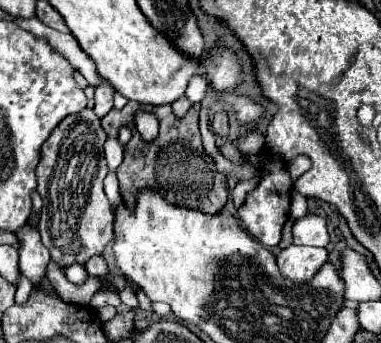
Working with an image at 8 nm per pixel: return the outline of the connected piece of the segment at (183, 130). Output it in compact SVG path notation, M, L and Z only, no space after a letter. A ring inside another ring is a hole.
M127 102L121 110L111 110L103 120L105 132L119 132L121 126L129 126L133 136L125 144L125 158L121 166L117 168L119 178L119 190L123 196L123 202L133 208L135 206L135 194L141 188L151 188L159 192L169 204L183 206L191 210L199 210L205 214L219 214L221 208L227 202L227 176L223 172L217 172L213 158L203 150L201 134L199 134L199 106L193 104L183 118L177 118L171 112L169 104L163 104L159 108L153 108L153 114L157 116L161 124L161 132L153 142L141 140L135 124L133 124L133 112L139 108L135 102Z

